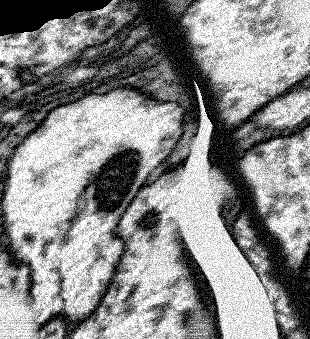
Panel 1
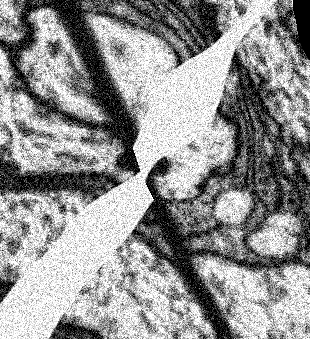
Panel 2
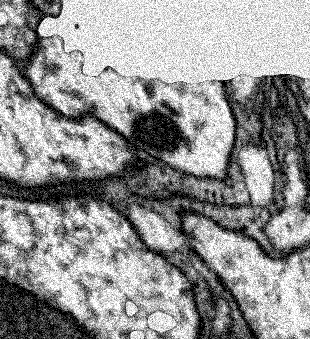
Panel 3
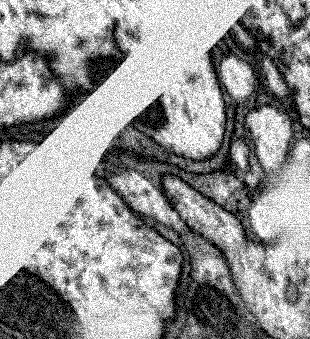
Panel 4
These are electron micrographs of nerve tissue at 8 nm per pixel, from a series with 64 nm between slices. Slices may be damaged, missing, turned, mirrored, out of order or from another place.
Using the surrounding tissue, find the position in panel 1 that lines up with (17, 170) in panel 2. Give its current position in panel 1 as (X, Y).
(189, 307)

